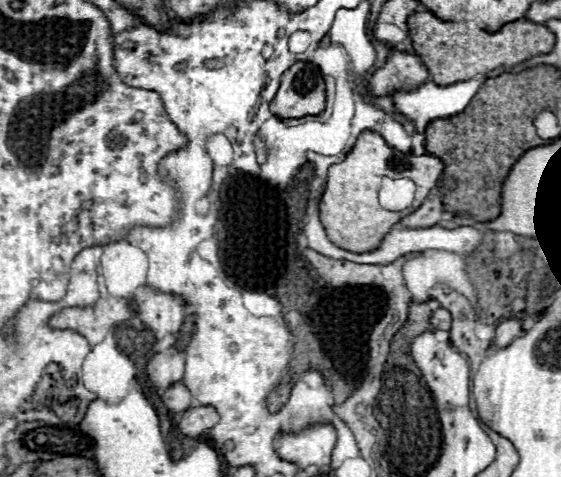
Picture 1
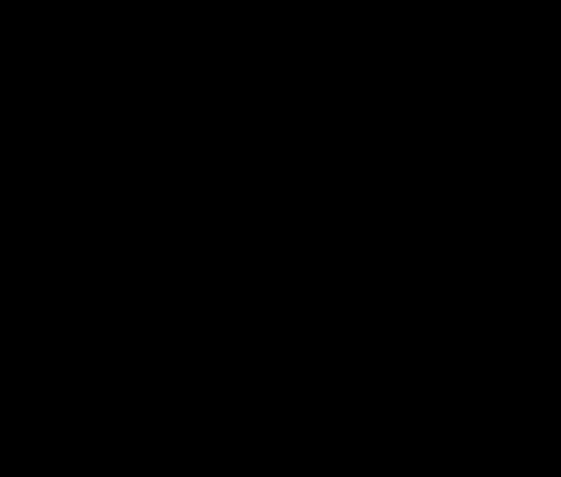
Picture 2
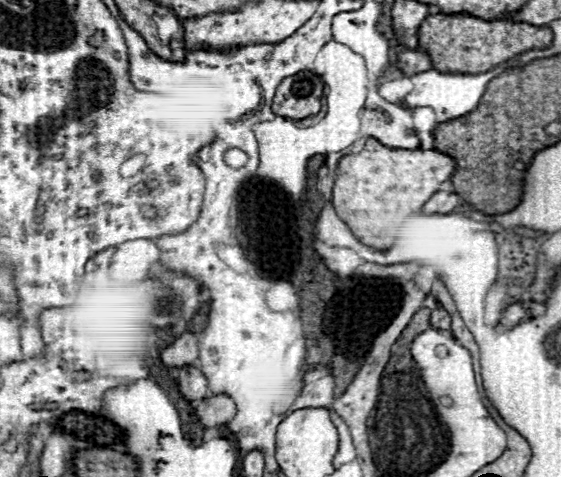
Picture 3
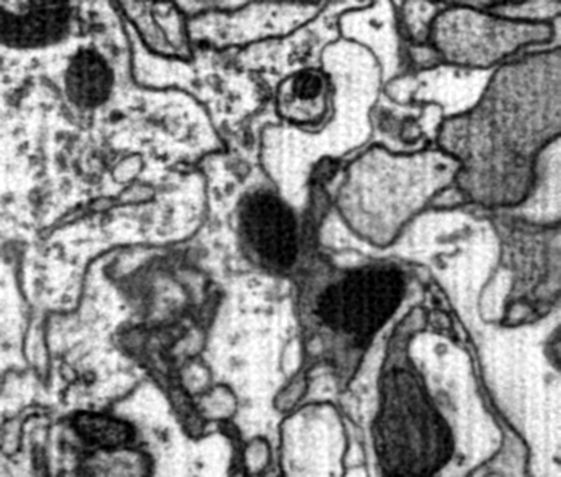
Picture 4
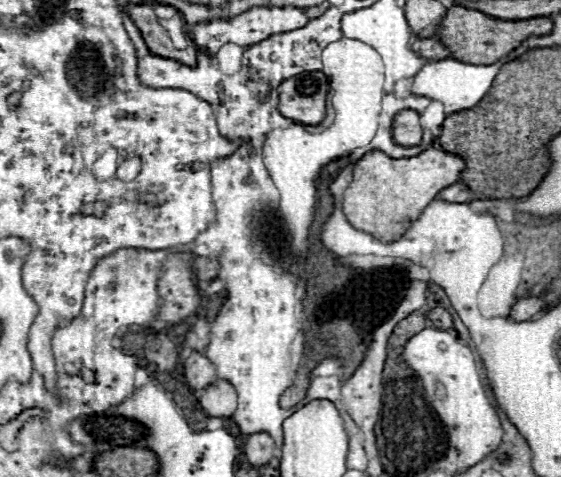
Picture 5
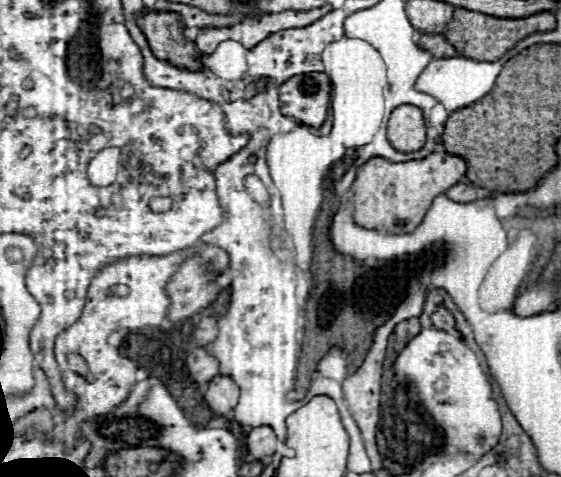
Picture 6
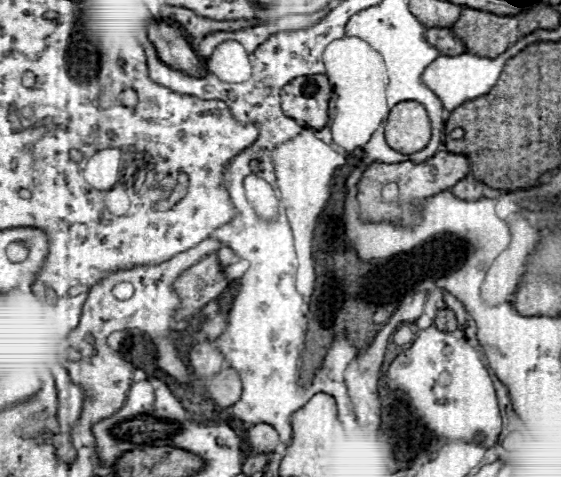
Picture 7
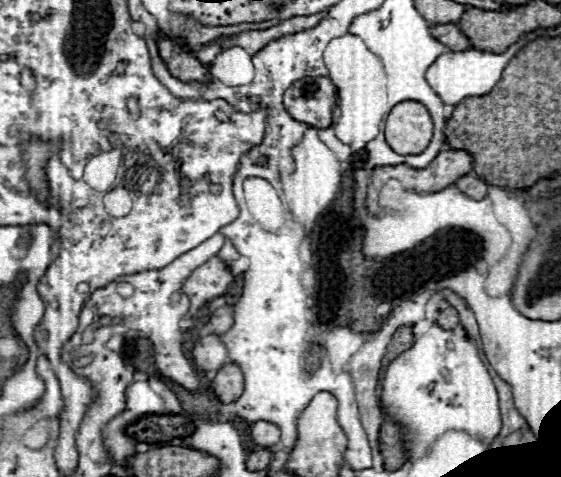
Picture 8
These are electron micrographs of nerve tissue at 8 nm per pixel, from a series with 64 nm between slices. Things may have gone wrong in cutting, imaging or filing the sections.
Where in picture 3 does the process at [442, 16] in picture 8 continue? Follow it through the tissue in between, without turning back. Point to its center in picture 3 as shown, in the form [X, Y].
[407, 15]

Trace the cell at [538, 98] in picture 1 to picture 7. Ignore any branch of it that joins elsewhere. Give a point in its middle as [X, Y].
[516, 133]

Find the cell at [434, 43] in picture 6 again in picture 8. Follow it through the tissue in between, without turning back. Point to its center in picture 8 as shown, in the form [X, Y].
[449, 35]

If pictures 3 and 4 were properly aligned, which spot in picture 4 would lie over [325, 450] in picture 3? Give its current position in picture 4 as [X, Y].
[331, 450]

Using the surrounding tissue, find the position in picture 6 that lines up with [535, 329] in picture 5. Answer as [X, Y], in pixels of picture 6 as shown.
[535, 329]

